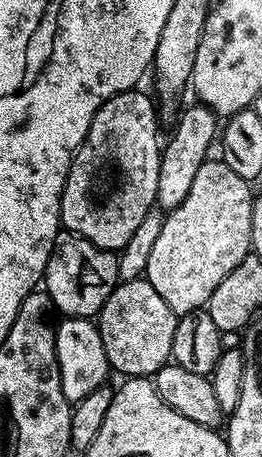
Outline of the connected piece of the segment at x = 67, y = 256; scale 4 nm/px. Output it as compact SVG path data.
M64 232L55 238L55 246L49 255L45 274L45 292L51 297L51 304L60 309L63 317L98 318L105 299L120 282L118 256L110 249L102 249L89 239Z

